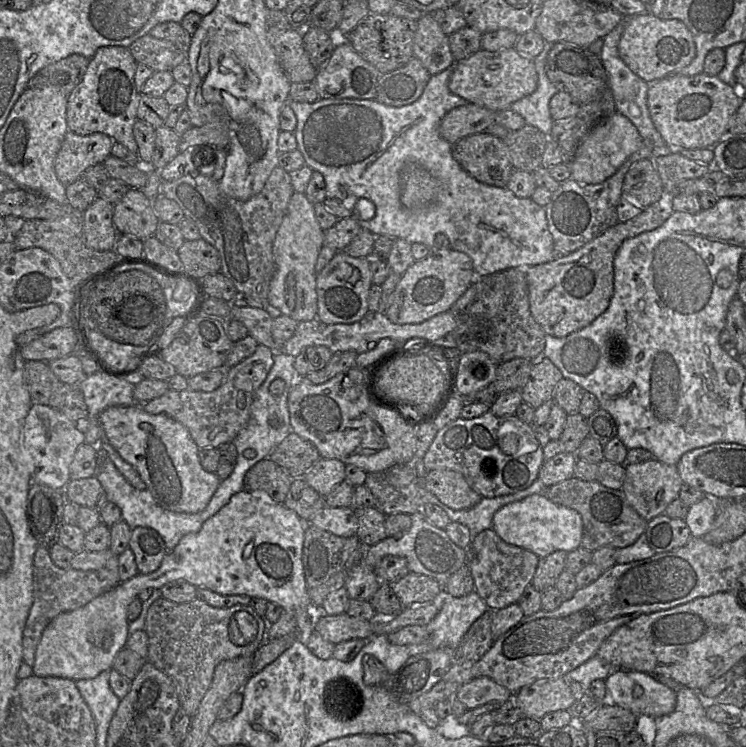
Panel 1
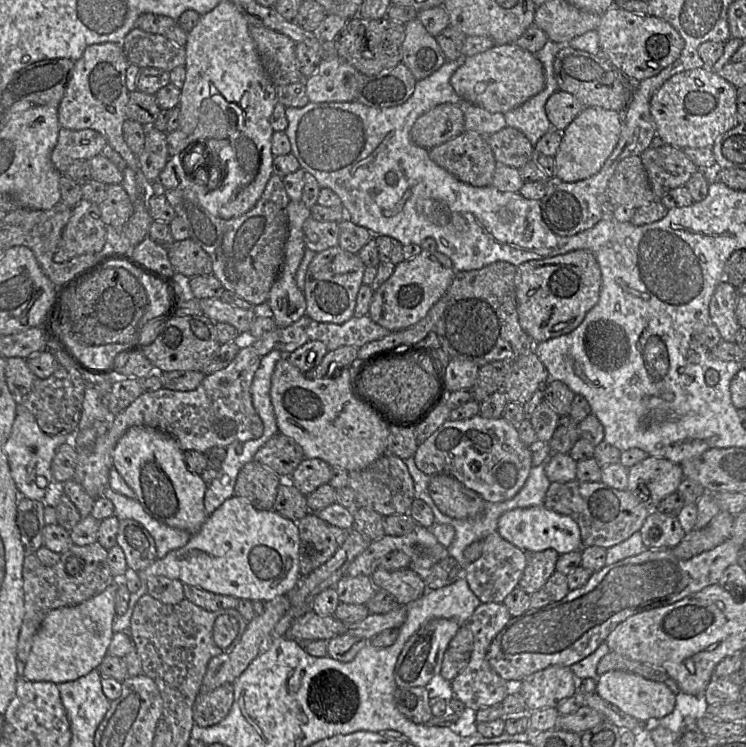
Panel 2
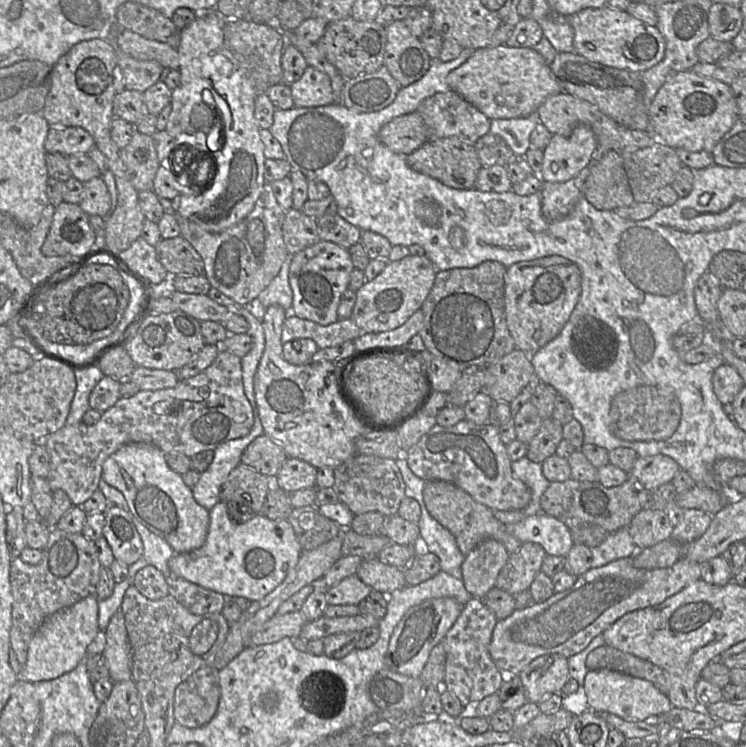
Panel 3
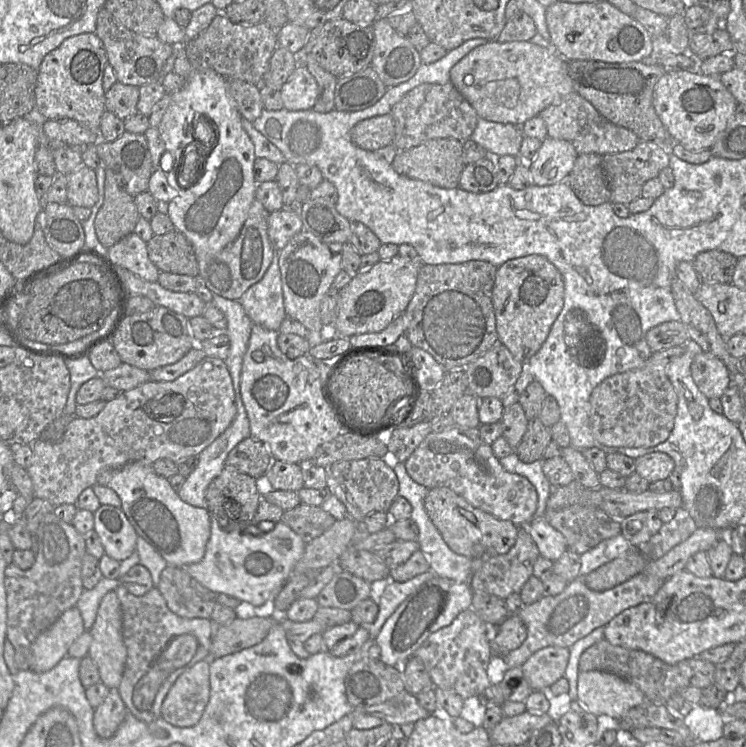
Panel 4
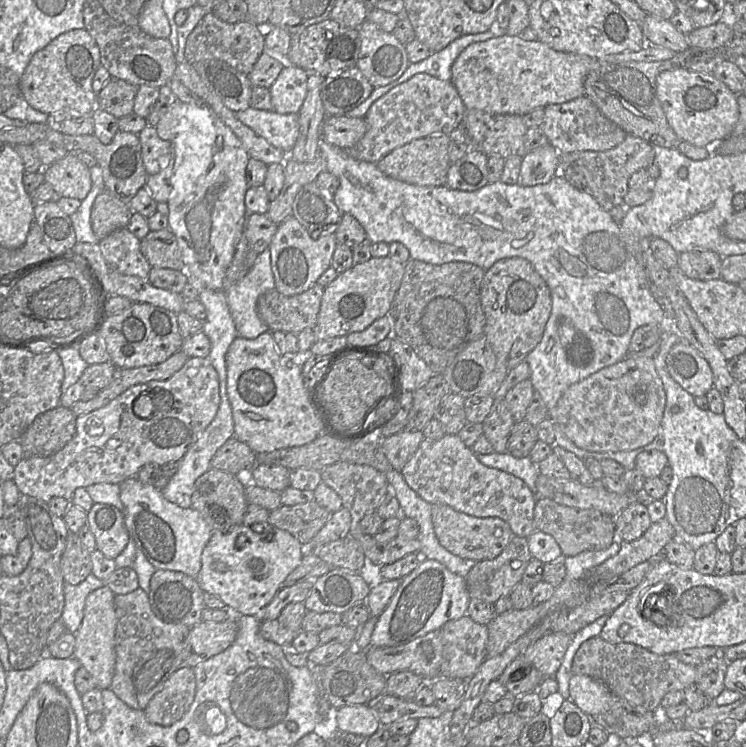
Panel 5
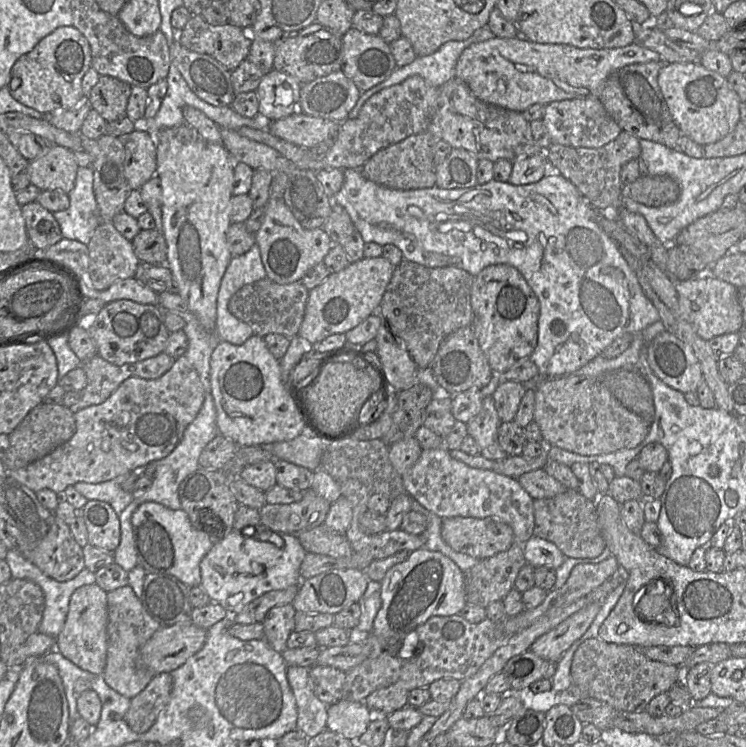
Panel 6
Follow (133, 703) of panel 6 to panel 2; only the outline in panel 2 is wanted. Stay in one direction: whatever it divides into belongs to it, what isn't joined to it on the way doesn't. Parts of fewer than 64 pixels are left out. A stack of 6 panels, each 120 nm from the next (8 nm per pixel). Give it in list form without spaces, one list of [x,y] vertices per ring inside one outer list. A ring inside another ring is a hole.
[[[223,684],[210,692],[198,692],[193,704],[194,723],[201,727],[219,723],[228,714],[233,700],[232,684]]]

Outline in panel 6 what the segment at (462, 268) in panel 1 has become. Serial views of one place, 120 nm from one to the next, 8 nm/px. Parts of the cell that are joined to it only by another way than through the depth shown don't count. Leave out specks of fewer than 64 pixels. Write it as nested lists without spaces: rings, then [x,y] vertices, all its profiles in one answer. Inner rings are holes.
[[[381,255],[379,257],[362,258],[361,260],[349,263],[347,267],[339,272],[331,273],[320,285],[309,290],[305,315],[298,335],[310,343],[317,343],[332,334],[345,334],[356,327],[363,320],[378,311],[394,268],[395,266]]]

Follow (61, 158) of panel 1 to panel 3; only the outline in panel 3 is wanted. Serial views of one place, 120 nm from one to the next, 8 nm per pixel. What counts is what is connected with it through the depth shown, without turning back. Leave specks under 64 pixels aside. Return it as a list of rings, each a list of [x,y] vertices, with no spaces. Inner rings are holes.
[[[51,127],[45,140],[47,153],[86,155],[95,147],[93,137],[81,127]]]

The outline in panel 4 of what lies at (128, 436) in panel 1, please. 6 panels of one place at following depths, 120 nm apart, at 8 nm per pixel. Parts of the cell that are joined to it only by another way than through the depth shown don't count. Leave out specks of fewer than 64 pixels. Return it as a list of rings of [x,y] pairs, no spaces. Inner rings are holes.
[[[137,461],[106,470],[98,475],[97,483],[118,494],[121,509],[137,535],[147,541],[169,566],[182,568],[201,561],[211,532],[209,511],[182,501],[168,479],[155,473],[151,463]]]

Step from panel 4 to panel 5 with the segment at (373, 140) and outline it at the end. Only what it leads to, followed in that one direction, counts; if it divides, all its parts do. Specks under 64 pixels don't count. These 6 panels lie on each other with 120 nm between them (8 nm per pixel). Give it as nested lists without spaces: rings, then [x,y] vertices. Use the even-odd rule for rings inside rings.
[[[326,116],[321,129],[321,139],[341,149],[355,145],[367,129],[364,118]]]

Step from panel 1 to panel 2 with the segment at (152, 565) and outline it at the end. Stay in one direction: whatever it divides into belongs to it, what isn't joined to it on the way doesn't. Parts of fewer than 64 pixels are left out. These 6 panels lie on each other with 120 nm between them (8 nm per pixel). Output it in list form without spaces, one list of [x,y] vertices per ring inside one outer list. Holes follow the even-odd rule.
[[[119,520],[116,539],[125,554],[127,566],[132,570],[144,570],[157,559],[153,537],[135,520]]]

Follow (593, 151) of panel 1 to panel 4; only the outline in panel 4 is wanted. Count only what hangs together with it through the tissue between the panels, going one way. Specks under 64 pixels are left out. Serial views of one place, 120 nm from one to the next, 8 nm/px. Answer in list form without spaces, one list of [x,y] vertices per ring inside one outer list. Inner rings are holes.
[[[546,137],[529,163],[532,184],[548,186],[564,181],[572,171],[578,155],[570,142]]]

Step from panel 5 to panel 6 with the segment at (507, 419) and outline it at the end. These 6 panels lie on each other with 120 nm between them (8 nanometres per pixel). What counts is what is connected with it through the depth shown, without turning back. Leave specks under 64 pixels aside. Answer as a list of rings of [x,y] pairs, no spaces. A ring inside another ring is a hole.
[[[492,395],[483,398],[480,412],[467,425],[467,433],[480,447],[480,455],[489,460],[500,460],[507,456],[497,440],[497,431],[501,424]]]

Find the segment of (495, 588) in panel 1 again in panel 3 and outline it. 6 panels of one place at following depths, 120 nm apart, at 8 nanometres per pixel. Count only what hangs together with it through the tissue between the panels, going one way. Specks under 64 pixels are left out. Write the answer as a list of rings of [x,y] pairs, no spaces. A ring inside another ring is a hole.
[[[492,538],[485,539],[465,556],[462,579],[473,598],[483,598],[495,587],[497,577],[509,556],[504,545]]]

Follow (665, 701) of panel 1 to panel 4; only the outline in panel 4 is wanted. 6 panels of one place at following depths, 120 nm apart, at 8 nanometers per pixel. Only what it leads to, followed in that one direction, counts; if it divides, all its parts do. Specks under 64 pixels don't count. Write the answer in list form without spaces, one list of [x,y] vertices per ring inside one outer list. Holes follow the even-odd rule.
[[[593,670],[579,672],[577,701],[586,711],[595,716],[608,716],[619,721],[629,709],[647,700],[634,684],[614,674]]]

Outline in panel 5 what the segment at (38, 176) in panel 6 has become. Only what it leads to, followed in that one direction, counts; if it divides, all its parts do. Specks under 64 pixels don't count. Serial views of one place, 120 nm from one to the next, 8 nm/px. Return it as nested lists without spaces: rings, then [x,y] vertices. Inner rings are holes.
[[[68,152],[65,157],[44,167],[40,172],[43,172],[45,182],[52,185],[57,197],[82,201],[92,186],[90,169],[75,153]]]

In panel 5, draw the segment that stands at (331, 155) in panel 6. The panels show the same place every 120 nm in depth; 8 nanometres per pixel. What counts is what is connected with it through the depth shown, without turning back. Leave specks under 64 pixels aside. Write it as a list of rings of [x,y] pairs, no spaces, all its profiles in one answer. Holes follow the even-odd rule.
[[[417,73],[372,103],[363,117],[367,126],[365,134],[355,145],[343,150],[355,160],[377,163],[395,148],[412,140],[436,134],[449,135],[460,126],[465,111],[466,107],[450,80],[443,81],[425,73]]]

